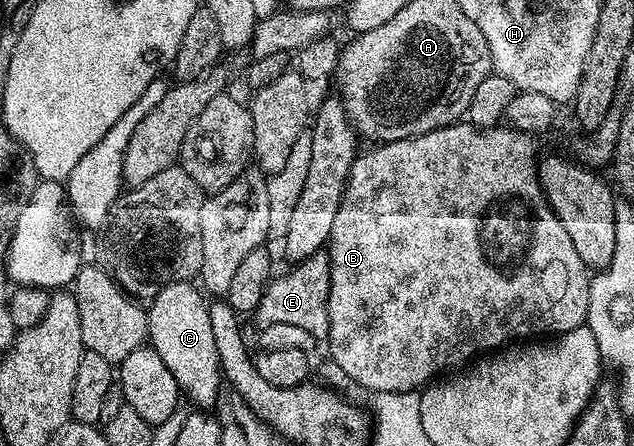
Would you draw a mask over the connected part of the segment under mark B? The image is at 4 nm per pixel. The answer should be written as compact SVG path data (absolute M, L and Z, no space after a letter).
M459 121L412 139L372 145L365 155L364 152L357 154L348 180L344 182L344 196L338 205L338 213L334 213L334 225L326 244L330 261L330 325L326 344L328 343L328 351L332 354L329 355L331 362L336 363L338 369L342 369L342 373L346 373L353 384L365 387L368 393L416 391L433 382L441 373L459 368L513 341L564 335L570 329L587 324L590 268L582 261L582 257L578 257L574 241L570 241L562 221L558 221L558 217L552 212L552 206L544 197L538 174L538 154L536 155L532 139L531 134L507 125L481 130L467 121Z

